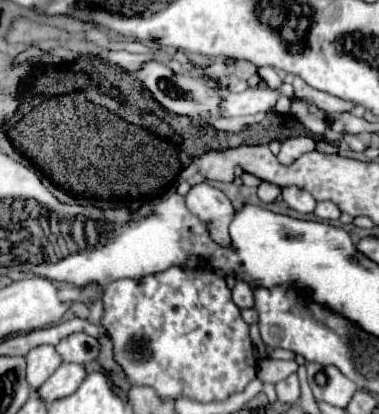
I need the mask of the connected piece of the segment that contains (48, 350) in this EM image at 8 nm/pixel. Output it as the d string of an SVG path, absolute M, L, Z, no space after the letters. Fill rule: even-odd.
M40 345L26 355L26 363L28 363L26 369L28 385L32 389L38 389L60 367L62 359L52 345Z

